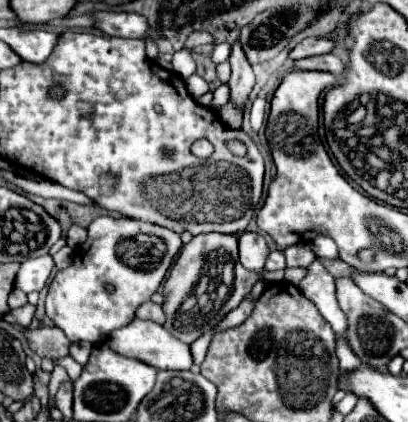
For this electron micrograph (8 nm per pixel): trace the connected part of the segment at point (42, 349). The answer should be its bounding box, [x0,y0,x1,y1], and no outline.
[24,326,70,360]

